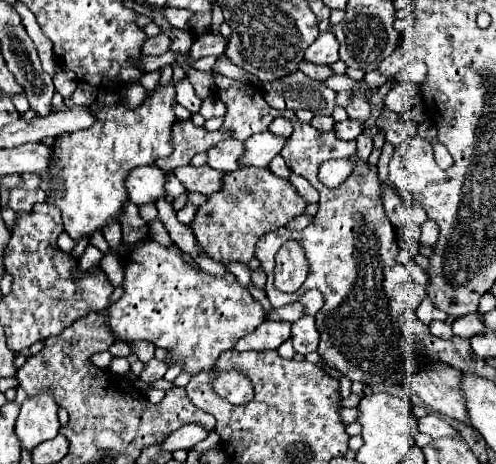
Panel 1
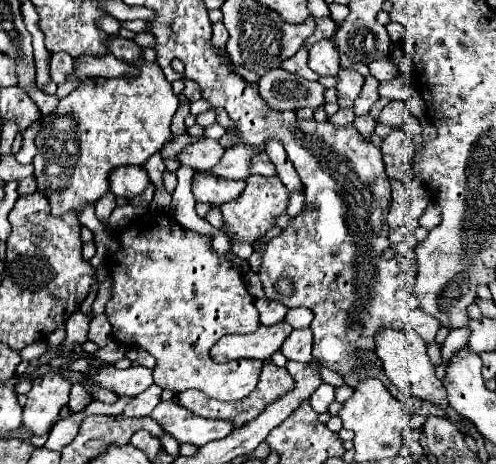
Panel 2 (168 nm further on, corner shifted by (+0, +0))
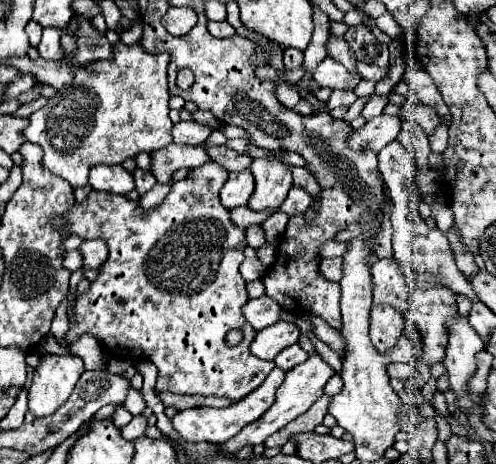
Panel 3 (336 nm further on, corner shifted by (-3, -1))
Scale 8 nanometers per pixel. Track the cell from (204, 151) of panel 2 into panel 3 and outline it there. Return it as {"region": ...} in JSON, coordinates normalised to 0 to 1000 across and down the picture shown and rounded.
{"region":[[[339,310],[327,323],[306,328],[302,371],[310,384],[331,397],[339,384],[363,362],[399,362],[419,349],[419,332],[411,332],[407,315],[387,310]]]}

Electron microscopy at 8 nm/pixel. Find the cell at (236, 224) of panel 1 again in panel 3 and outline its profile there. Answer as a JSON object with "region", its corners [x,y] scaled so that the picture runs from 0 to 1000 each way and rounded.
{"region":[[[544,328],[540,341],[512,341],[504,366],[516,379],[516,409],[500,444],[508,453],[560,448],[589,405],[585,353],[565,345],[556,328]]]}

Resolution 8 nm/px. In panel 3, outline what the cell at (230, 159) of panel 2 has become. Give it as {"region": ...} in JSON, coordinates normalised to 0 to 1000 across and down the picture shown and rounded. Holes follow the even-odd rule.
{"region":[[[419,349],[391,362],[371,388],[351,392],[327,440],[298,457],[282,448],[278,431],[190,409],[169,435],[153,435],[137,457],[129,457],[125,474],[137,504],[165,517],[210,513],[222,534],[218,560],[198,578],[198,599],[181,608],[181,621],[165,638],[153,638],[145,655],[145,690],[129,724],[133,741],[145,741],[165,720],[181,720],[226,767],[310,780],[319,789],[319,845],[456,853],[476,866],[536,819],[552,780],[532,780],[504,763],[500,750],[516,716],[484,677],[484,659],[500,651],[500,634],[480,578],[500,526],[496,500],[464,474],[464,461],[440,427],[456,384],[460,371],[448,358]],[[472,707],[492,716],[492,733],[480,746],[460,750],[456,720]]]}

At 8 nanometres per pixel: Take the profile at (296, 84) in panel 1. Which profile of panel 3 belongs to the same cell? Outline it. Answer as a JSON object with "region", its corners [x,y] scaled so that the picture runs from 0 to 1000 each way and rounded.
{"region":[[[565,177],[565,181],[560,181],[556,207],[560,207],[560,216],[565,216],[577,233],[593,233],[593,228],[601,224],[601,216],[605,216],[601,198],[597,198],[585,181],[577,181],[577,177]]]}

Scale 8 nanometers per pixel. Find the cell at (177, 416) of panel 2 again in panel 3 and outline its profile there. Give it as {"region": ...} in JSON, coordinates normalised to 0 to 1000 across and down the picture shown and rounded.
{"region":[[[552,793],[540,806],[540,815],[532,819],[532,828],[520,832],[516,841],[508,841],[484,866],[468,866],[456,879],[383,879],[383,884],[367,884],[347,901],[347,918],[351,918],[351,927],[359,927],[359,935],[375,953],[456,953],[456,948],[472,944],[496,914],[520,905],[552,871],[552,849],[556,849],[560,832],[569,828],[569,819],[573,819],[573,802],[565,793]]]}

